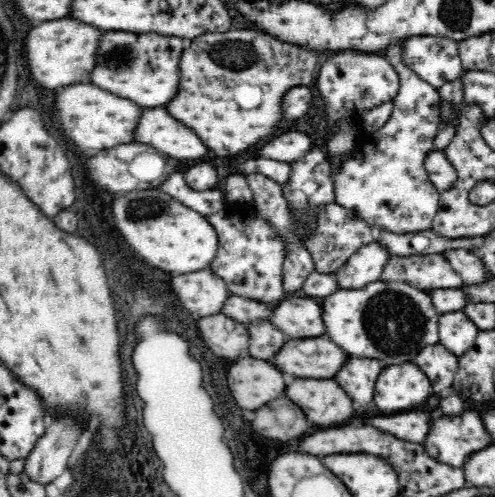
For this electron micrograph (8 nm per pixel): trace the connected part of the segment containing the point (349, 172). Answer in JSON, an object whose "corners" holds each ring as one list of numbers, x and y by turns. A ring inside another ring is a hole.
{"corners":[[405,39,390,41,381,53,394,66,400,80,390,119,377,132,361,132,352,157,346,158,339,172,333,173,336,204,352,210,375,230,386,229,398,235,432,230,441,199,440,191,424,170,426,156,432,151,432,141,439,130,440,94,405,64,404,44]]}

